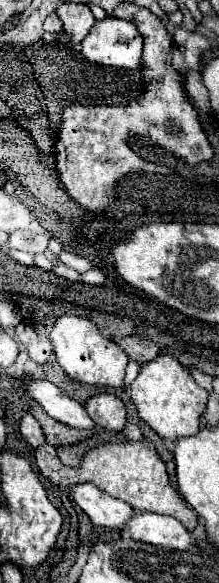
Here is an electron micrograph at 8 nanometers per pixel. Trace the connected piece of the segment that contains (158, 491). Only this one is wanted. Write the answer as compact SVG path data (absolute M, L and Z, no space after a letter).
M106 442L92 450L88 450L76 468L64 468L60 460L56 460L54 454L42 454L44 446L36 448L36 464L38 470L52 478L52 484L58 486L76 486L84 482L92 482L100 490L108 492L114 498L120 498L128 502L134 510L146 510L156 514L168 514L180 520L188 530L194 530L198 524L198 514L188 508L188 504L182 500L182 496L170 486L166 466L156 454L156 450L146 442Z

